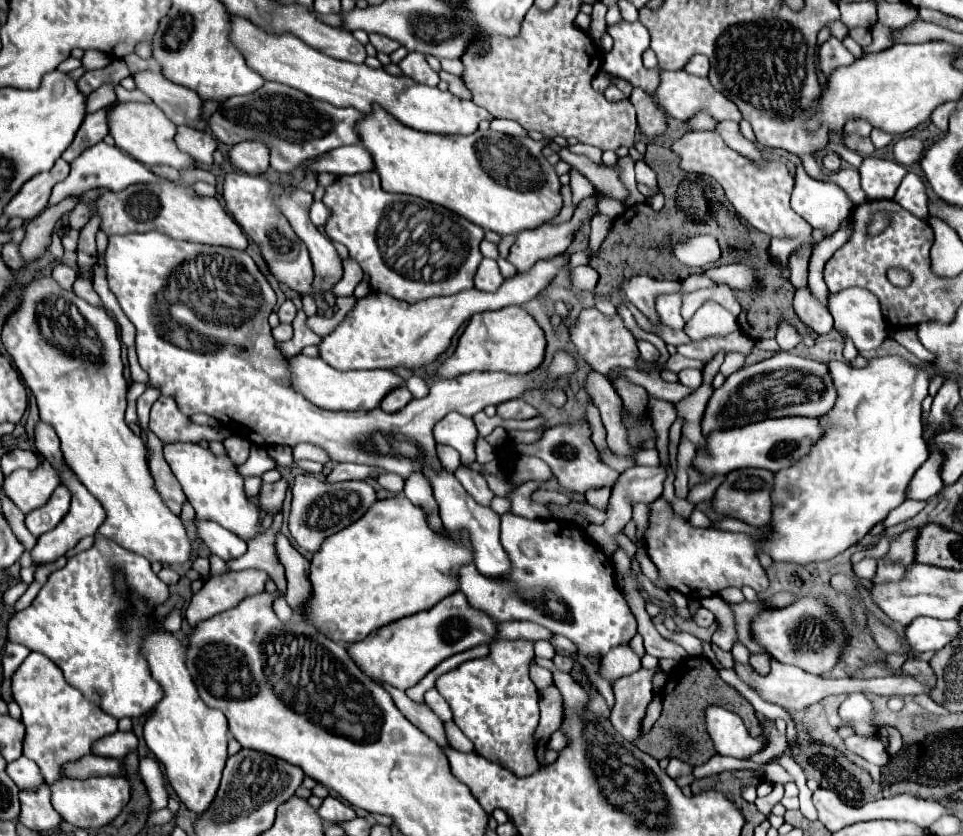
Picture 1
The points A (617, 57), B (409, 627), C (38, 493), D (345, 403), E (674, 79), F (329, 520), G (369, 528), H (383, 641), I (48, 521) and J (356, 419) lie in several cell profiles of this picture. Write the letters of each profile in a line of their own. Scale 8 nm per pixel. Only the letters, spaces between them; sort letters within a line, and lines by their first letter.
A
B H
C
D
E
F
G
I
J

